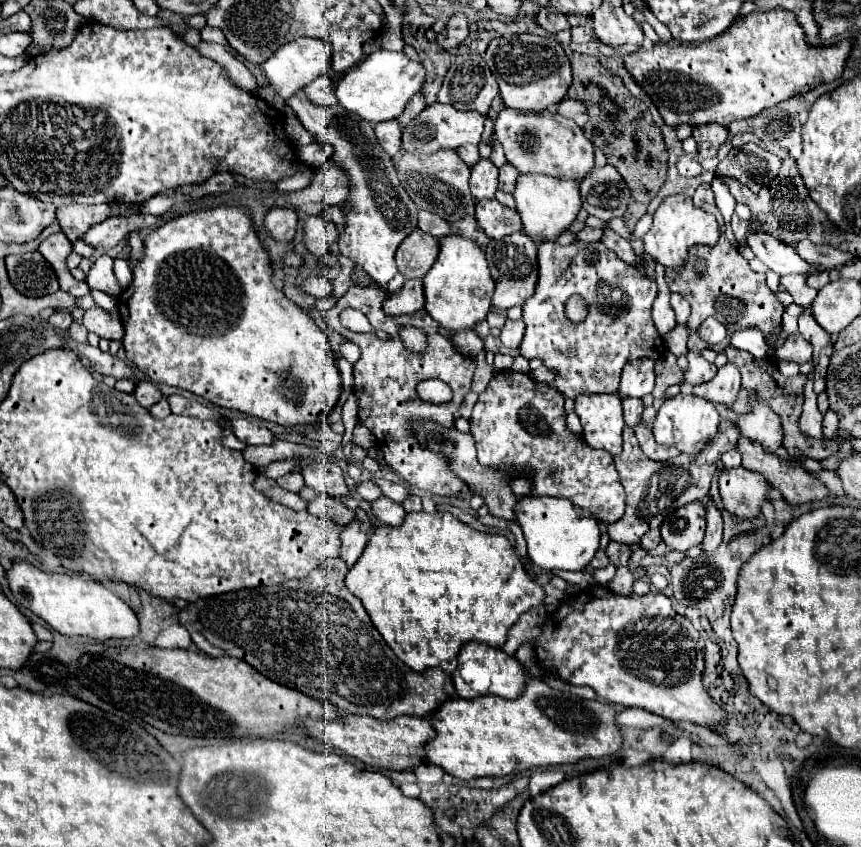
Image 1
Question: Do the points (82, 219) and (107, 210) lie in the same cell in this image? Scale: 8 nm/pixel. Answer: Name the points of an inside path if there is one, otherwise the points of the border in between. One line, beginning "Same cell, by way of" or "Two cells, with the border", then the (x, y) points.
Same cell, by way of (87, 213)

